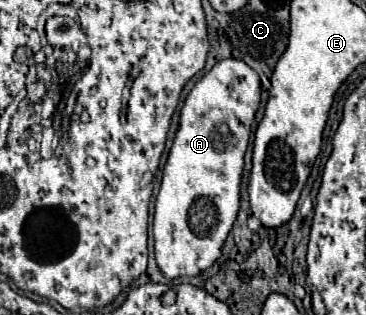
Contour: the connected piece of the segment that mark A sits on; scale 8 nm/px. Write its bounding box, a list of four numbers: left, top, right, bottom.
[155,59,261,281]

